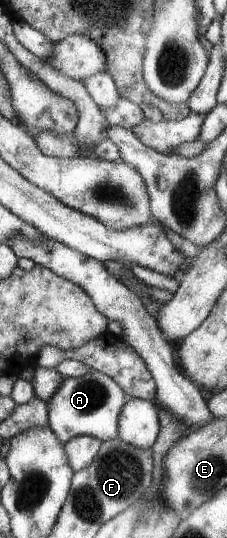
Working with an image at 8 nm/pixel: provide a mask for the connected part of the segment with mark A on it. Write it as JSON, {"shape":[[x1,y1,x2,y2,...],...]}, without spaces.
{"shape":[[90,370,82,376,64,377,51,398,47,399,47,424,61,444,79,434,106,441,117,437,118,416,126,399,119,385,101,372]]}

